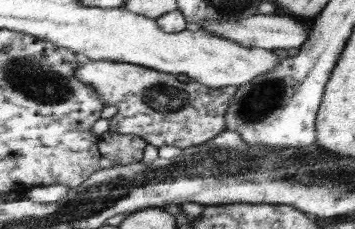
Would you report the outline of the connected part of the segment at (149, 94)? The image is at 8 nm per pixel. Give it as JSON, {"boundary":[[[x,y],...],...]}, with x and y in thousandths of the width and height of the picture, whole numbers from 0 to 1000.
{"boundary":[[[220,240],[214,332],[256,367],[293,454],[324,459],[330,498],[307,520],[307,572],[341,590],[386,590],[437,642],[487,633],[521,659],[527,646],[589,620],[639,563],[642,450],[662,424],[668,376],[589,380],[532,349],[504,354],[470,314],[437,310],[369,275],[259,266]]]}

